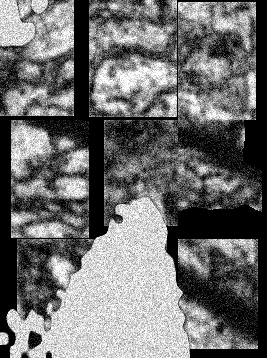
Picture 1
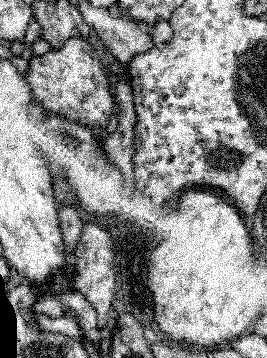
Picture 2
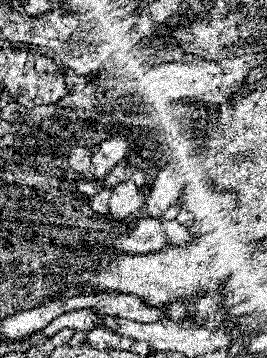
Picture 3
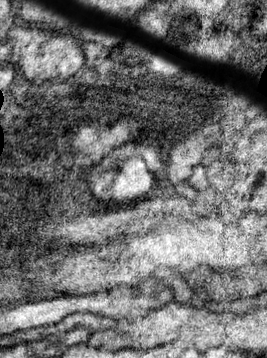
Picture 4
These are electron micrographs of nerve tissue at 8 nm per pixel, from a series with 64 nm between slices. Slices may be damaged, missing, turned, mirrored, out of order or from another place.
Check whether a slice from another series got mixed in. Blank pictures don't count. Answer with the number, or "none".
2

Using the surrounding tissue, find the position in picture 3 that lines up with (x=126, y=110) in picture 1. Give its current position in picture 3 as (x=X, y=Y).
(x=35, y=107)

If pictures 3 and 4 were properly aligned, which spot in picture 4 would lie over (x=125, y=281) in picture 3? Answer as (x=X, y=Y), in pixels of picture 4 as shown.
(x=135, y=273)

